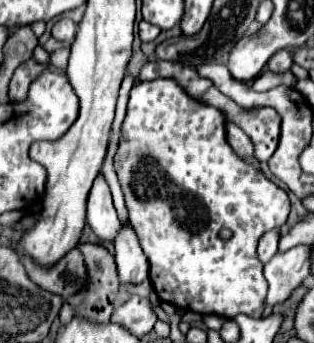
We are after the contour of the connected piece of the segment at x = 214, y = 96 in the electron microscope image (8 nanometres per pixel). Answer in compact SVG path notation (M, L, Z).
M210 87L204 95L202 101L220 109L226 119L230 123L236 123L238 127L242 127L246 131L246 135L252 139L254 143L254 157L260 163L266 163L272 153L276 151L278 145L278 137L280 137L280 115L276 109L272 107L264 107L260 111L256 111L256 115L246 115L240 111L240 107L236 103L232 103L232 99L224 97L216 87Z

